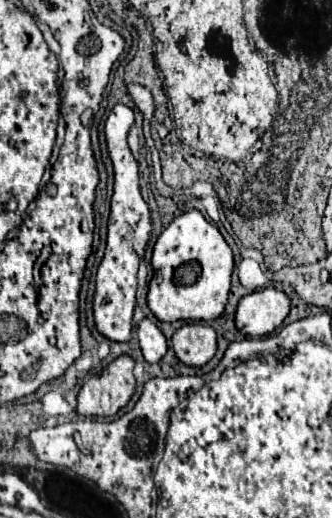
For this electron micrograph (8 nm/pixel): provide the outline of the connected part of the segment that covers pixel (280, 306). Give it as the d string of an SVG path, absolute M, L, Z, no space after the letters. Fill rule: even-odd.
M267 287L245 295L235 311L235 327L251 337L261 337L273 333L283 319L289 315L289 297L275 289Z

